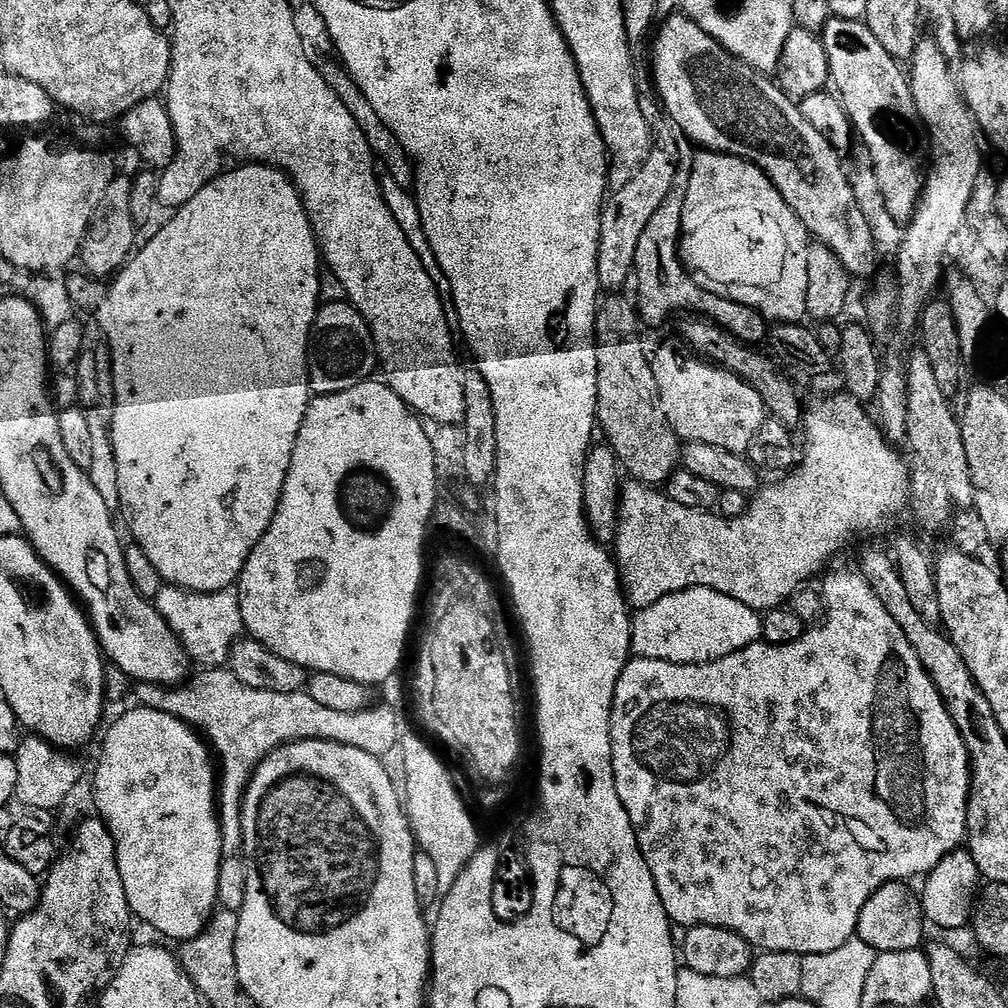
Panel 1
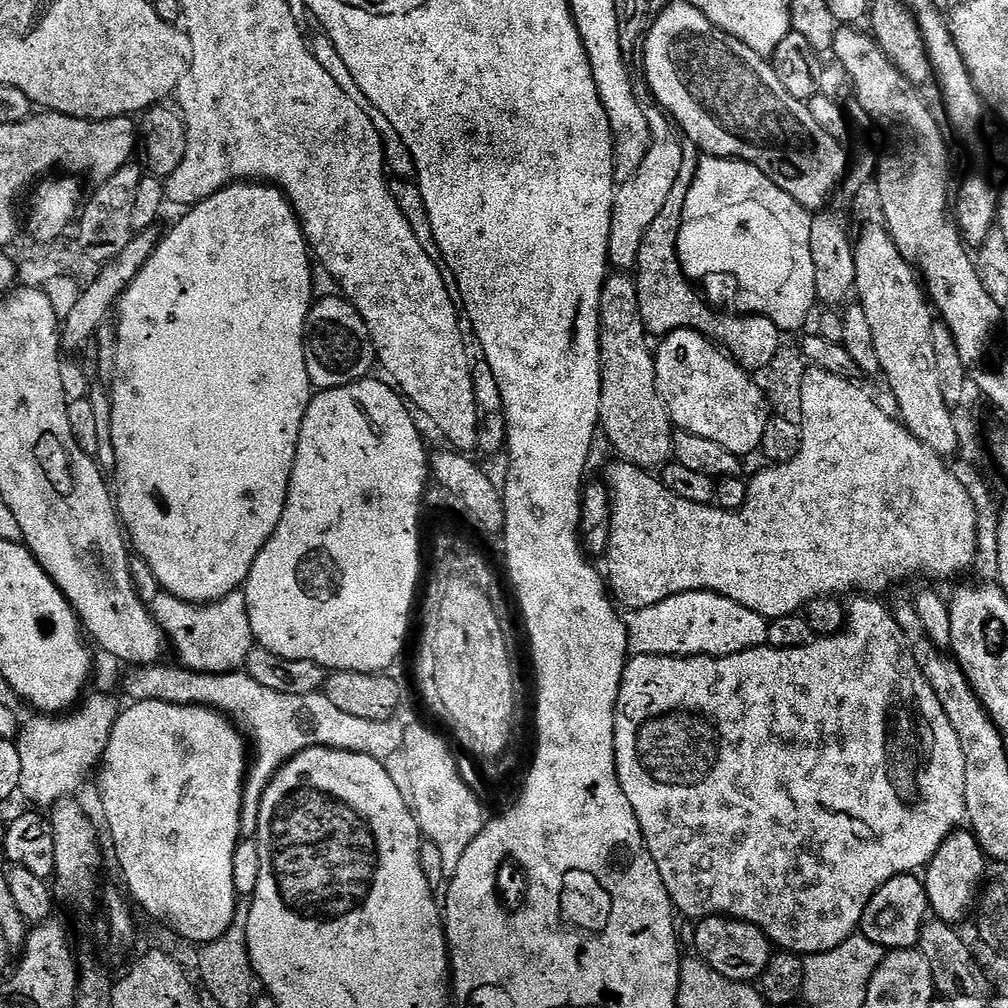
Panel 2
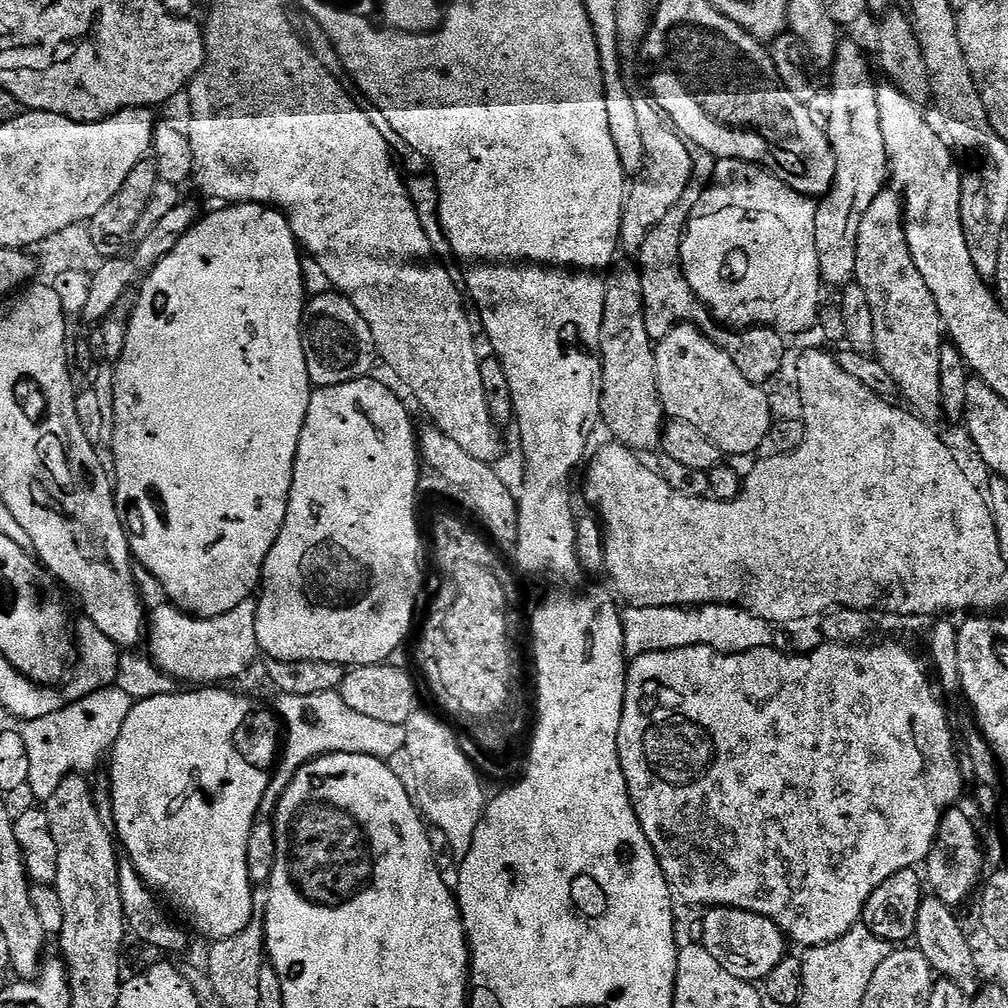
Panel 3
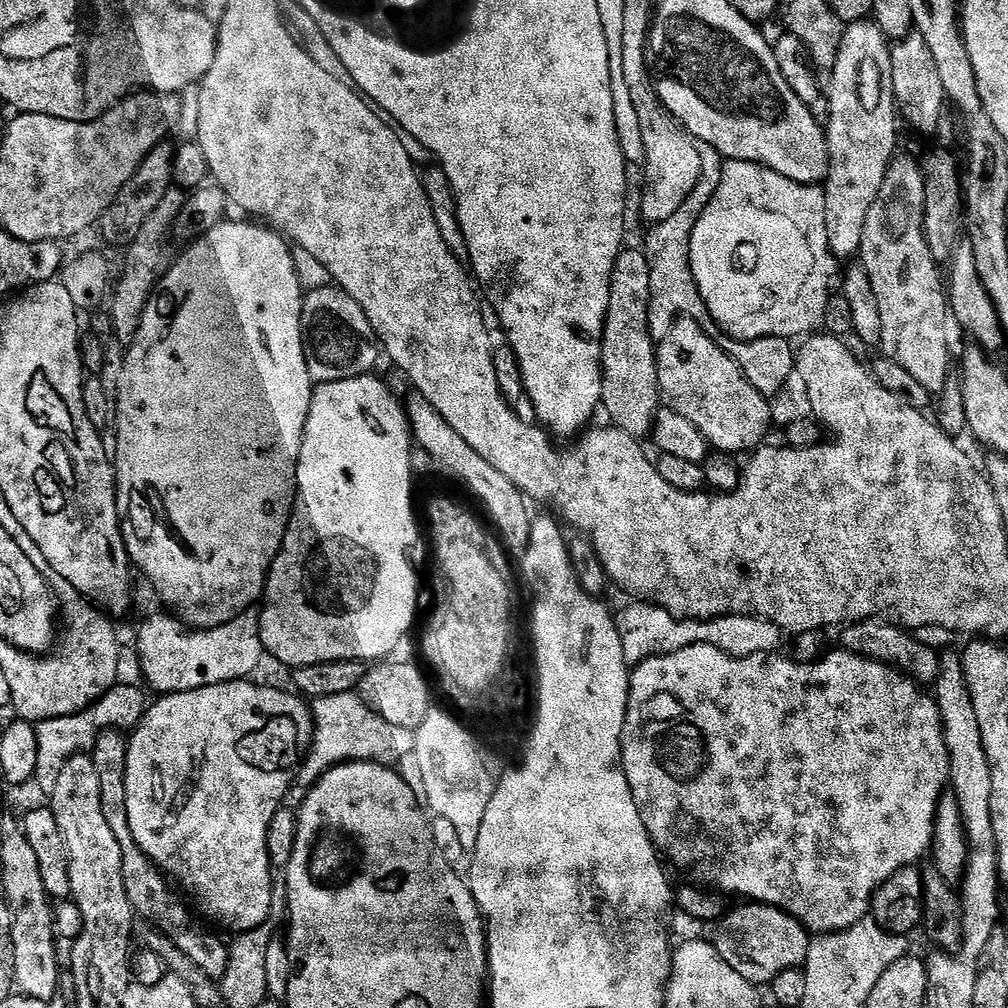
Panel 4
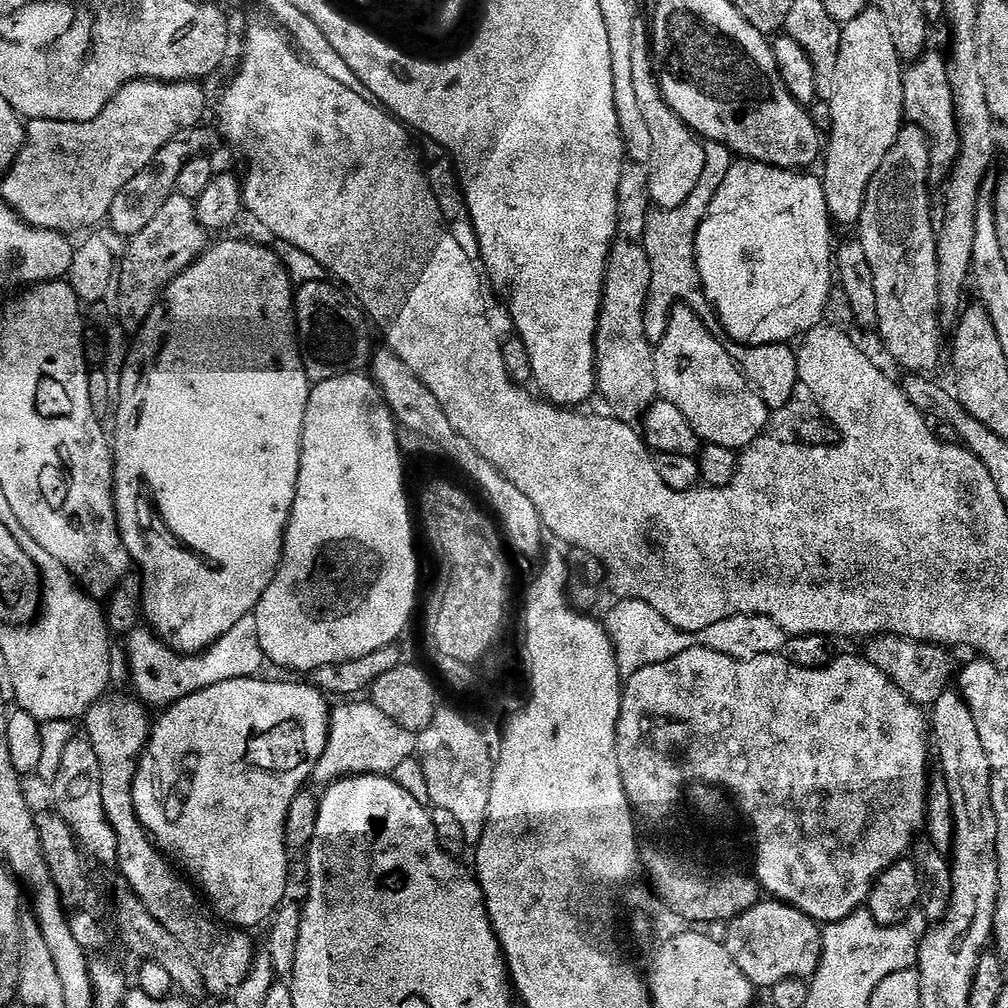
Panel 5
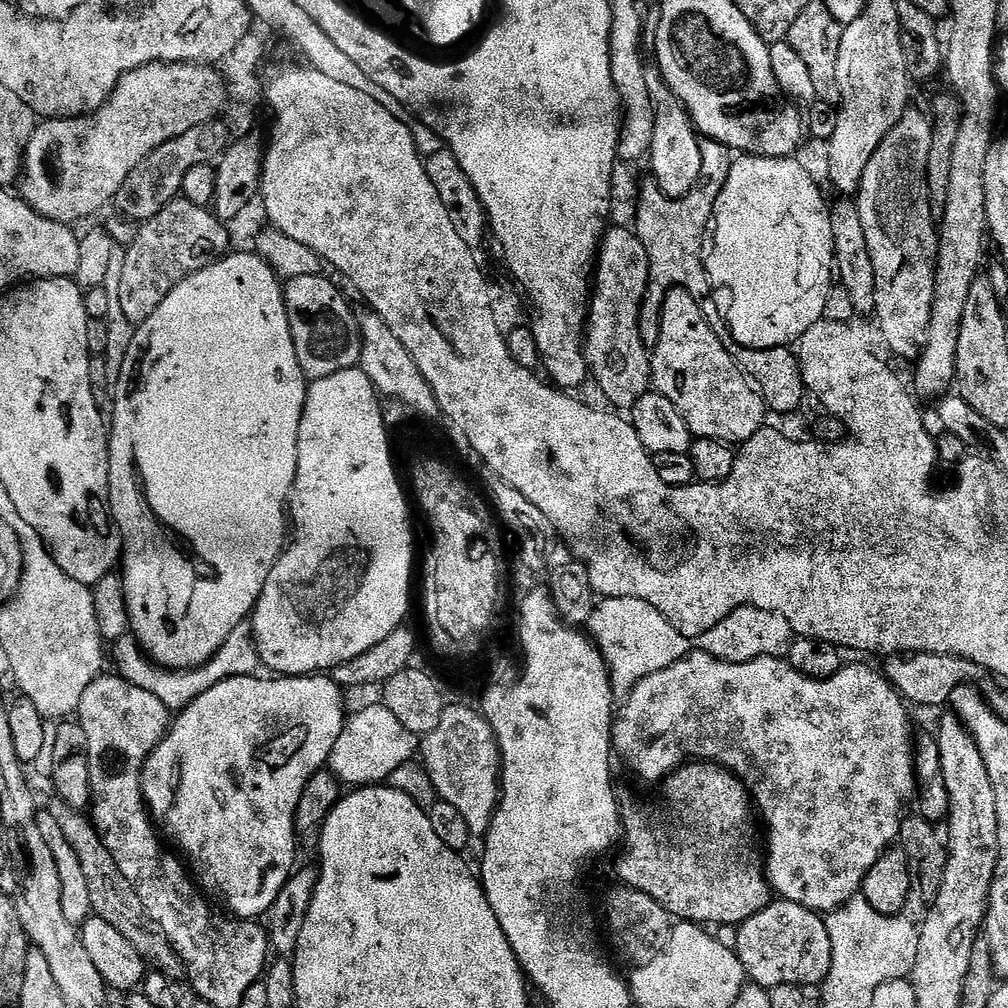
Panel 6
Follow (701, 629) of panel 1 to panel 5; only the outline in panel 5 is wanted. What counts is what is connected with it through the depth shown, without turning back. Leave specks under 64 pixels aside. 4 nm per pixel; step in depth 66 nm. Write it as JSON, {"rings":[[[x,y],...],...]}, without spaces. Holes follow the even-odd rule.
{"rings":[[[621,599],[608,612],[606,627],[608,636],[616,651],[616,661],[621,673],[630,677],[645,668],[654,666],[660,662],[666,662],[678,654],[682,654],[691,648],[709,648],[715,652],[726,654],[735,660],[749,660],[759,656],[774,656],[784,651],[784,645],[790,637],[783,632],[775,622],[765,616],[735,616],[726,618],[714,626],[708,626],[701,632],[679,632],[654,606],[646,606],[646,602]]]}

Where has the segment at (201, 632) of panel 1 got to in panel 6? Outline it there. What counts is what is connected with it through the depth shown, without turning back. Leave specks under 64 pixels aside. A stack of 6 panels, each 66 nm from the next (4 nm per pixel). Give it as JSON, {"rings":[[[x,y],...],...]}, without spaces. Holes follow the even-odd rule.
{"rings":[[[237,630],[211,660],[187,670],[164,667],[148,652],[142,650],[141,645],[132,638],[115,641],[114,648],[116,648],[116,660],[120,663],[119,675],[134,686],[142,686],[142,690],[154,694],[169,710],[189,708],[198,698],[202,698],[202,694],[206,694],[206,690],[218,686],[231,676],[251,676],[258,668],[256,642],[253,633],[248,630]]]}

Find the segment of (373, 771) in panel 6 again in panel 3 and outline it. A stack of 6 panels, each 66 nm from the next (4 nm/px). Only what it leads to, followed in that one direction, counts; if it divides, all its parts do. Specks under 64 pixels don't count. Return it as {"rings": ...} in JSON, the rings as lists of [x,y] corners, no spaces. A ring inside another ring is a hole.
{"rings":[[[339,691],[309,696],[280,694],[275,698],[277,700],[274,708],[282,721],[284,735],[282,768],[284,764],[285,777],[291,778],[303,764],[308,764],[318,756],[328,756],[332,752],[362,754],[387,762],[392,755],[404,748],[406,742],[404,725],[390,725],[358,714],[343,701]]]}

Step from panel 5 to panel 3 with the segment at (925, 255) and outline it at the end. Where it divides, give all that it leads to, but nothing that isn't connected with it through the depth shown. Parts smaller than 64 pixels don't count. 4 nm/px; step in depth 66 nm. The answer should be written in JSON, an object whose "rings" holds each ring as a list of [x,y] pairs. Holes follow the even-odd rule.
{"rings":[[[885,190],[866,210],[866,218],[862,218],[862,227],[858,230],[858,258],[856,259],[855,283],[866,290],[870,298],[870,306],[876,312],[875,318],[875,355],[882,366],[890,370],[893,385],[909,400],[911,407],[923,419],[936,422],[941,419],[940,399],[941,379],[939,378],[939,356],[946,343],[946,329],[944,319],[936,302],[930,286],[926,286],[926,278],[918,272],[914,258],[910,254],[910,246],[906,242],[904,229],[904,205],[899,191]]]}

